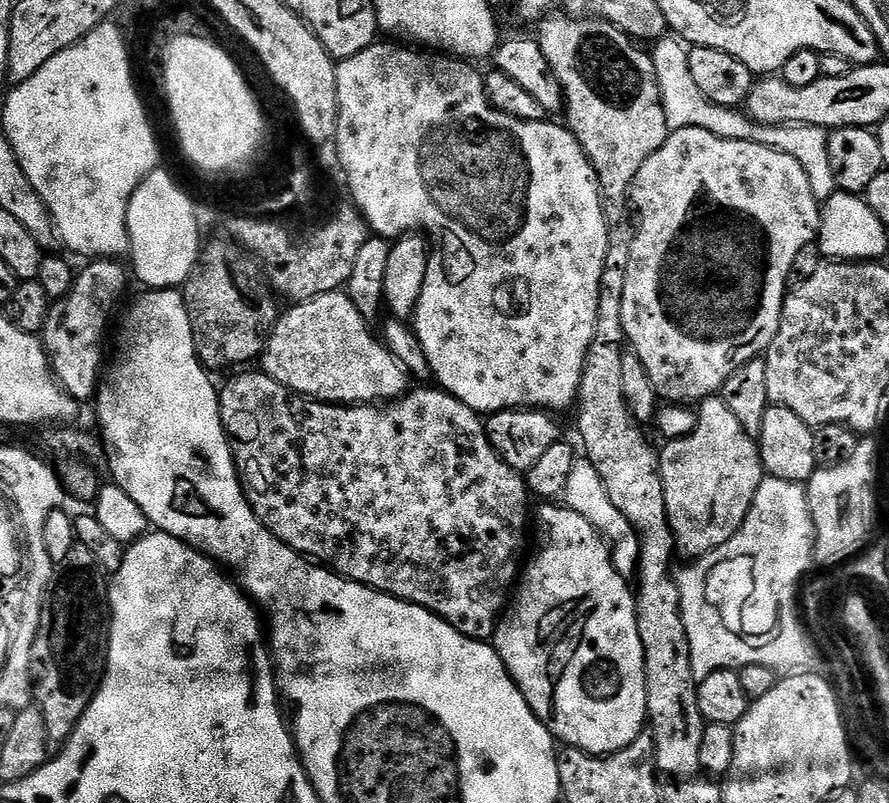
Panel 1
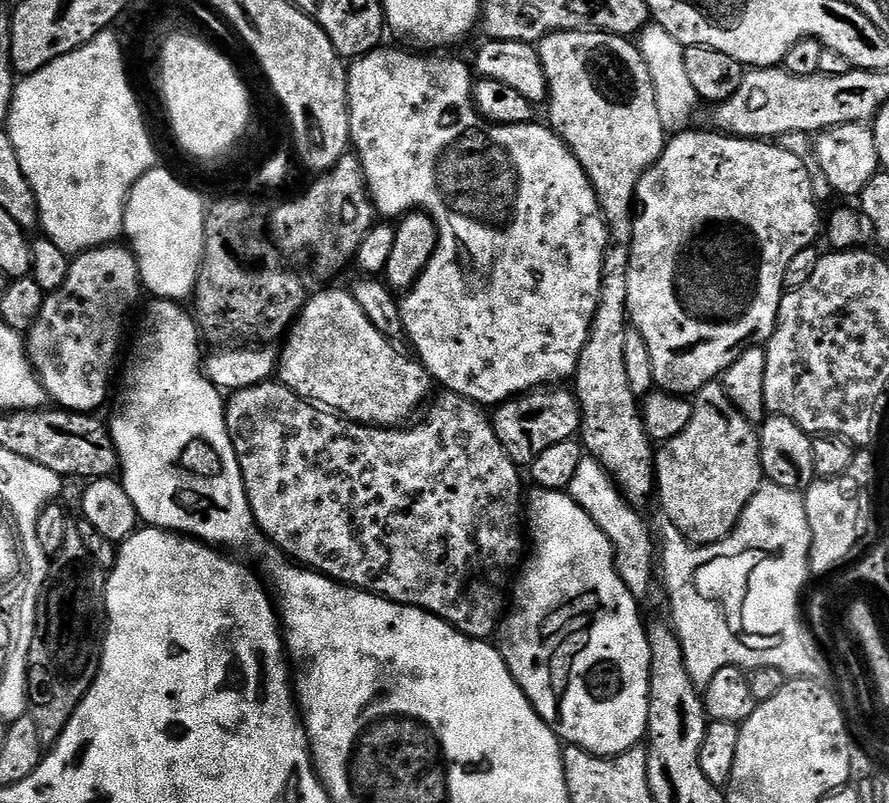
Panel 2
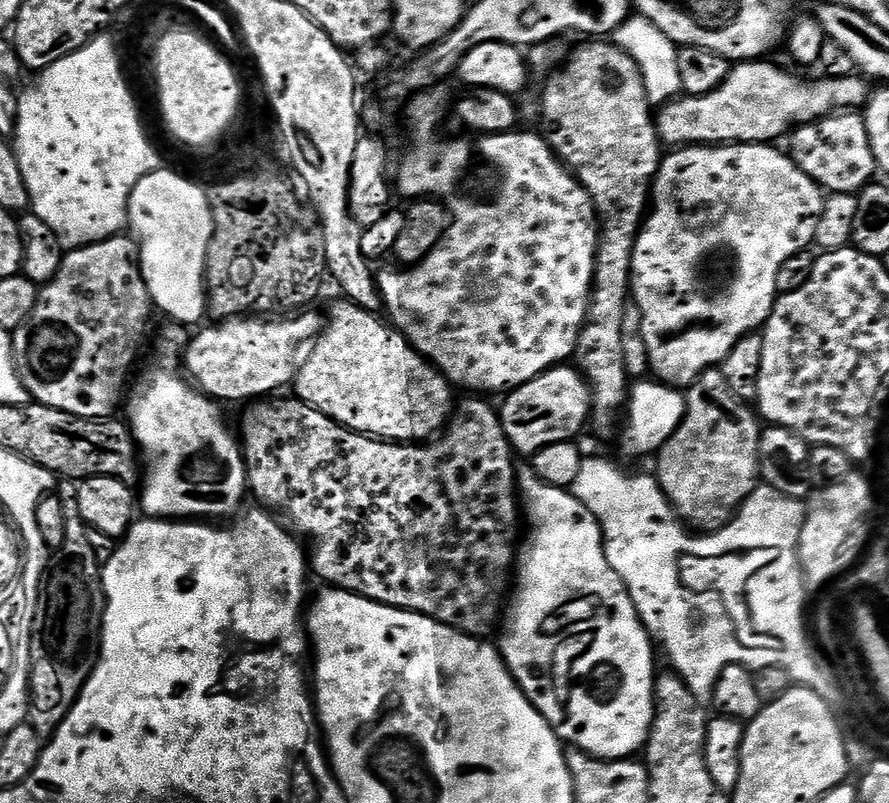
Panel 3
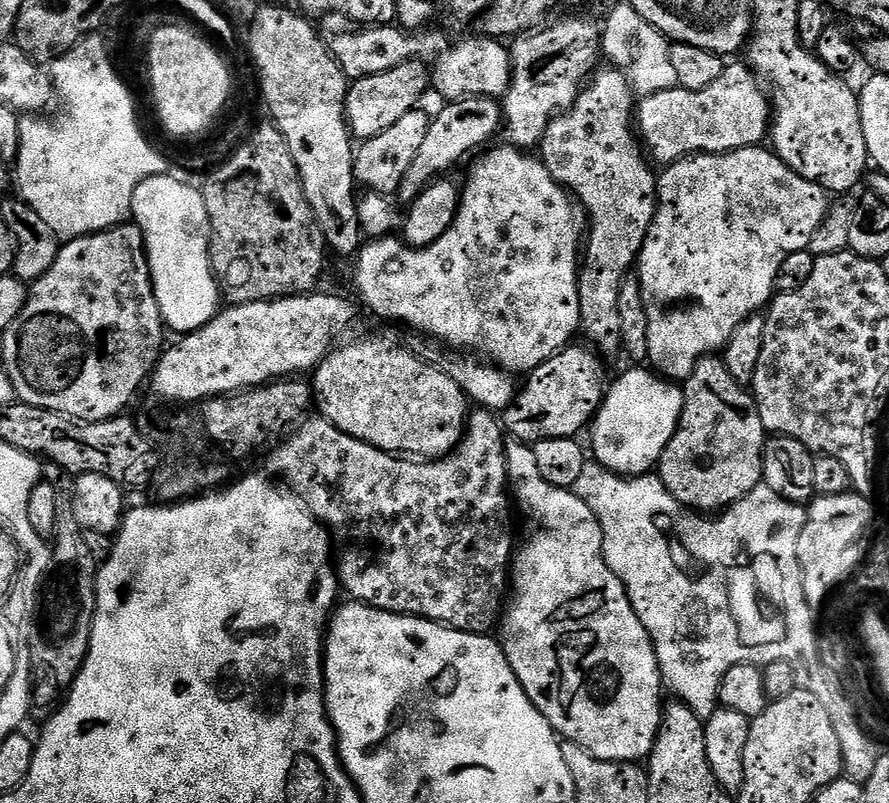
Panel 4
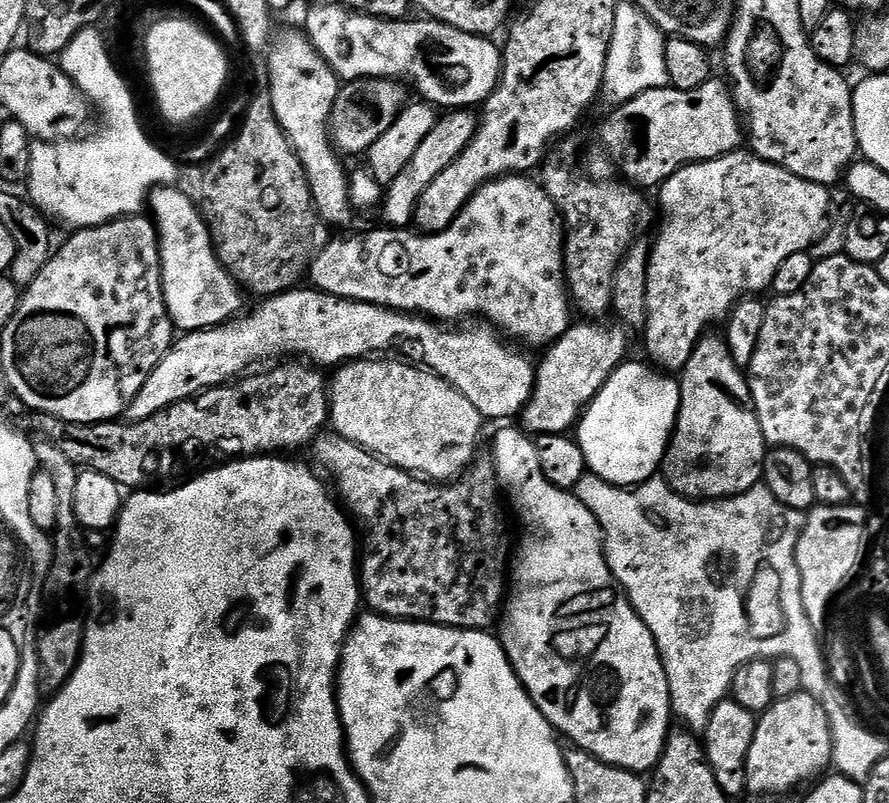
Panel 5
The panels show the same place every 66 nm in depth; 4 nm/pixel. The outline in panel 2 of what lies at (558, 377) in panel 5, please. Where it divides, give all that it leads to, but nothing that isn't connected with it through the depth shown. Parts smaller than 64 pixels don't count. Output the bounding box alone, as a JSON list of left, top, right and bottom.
[491,386,580,466]

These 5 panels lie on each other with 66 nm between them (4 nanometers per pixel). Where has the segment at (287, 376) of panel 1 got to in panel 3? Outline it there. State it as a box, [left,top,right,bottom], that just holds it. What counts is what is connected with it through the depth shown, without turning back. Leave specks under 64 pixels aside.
[294,298,454,444]

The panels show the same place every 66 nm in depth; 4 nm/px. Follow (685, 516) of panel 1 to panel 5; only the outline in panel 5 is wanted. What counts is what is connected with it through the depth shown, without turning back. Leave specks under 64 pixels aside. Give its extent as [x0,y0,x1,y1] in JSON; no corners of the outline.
[662,334,766,500]

